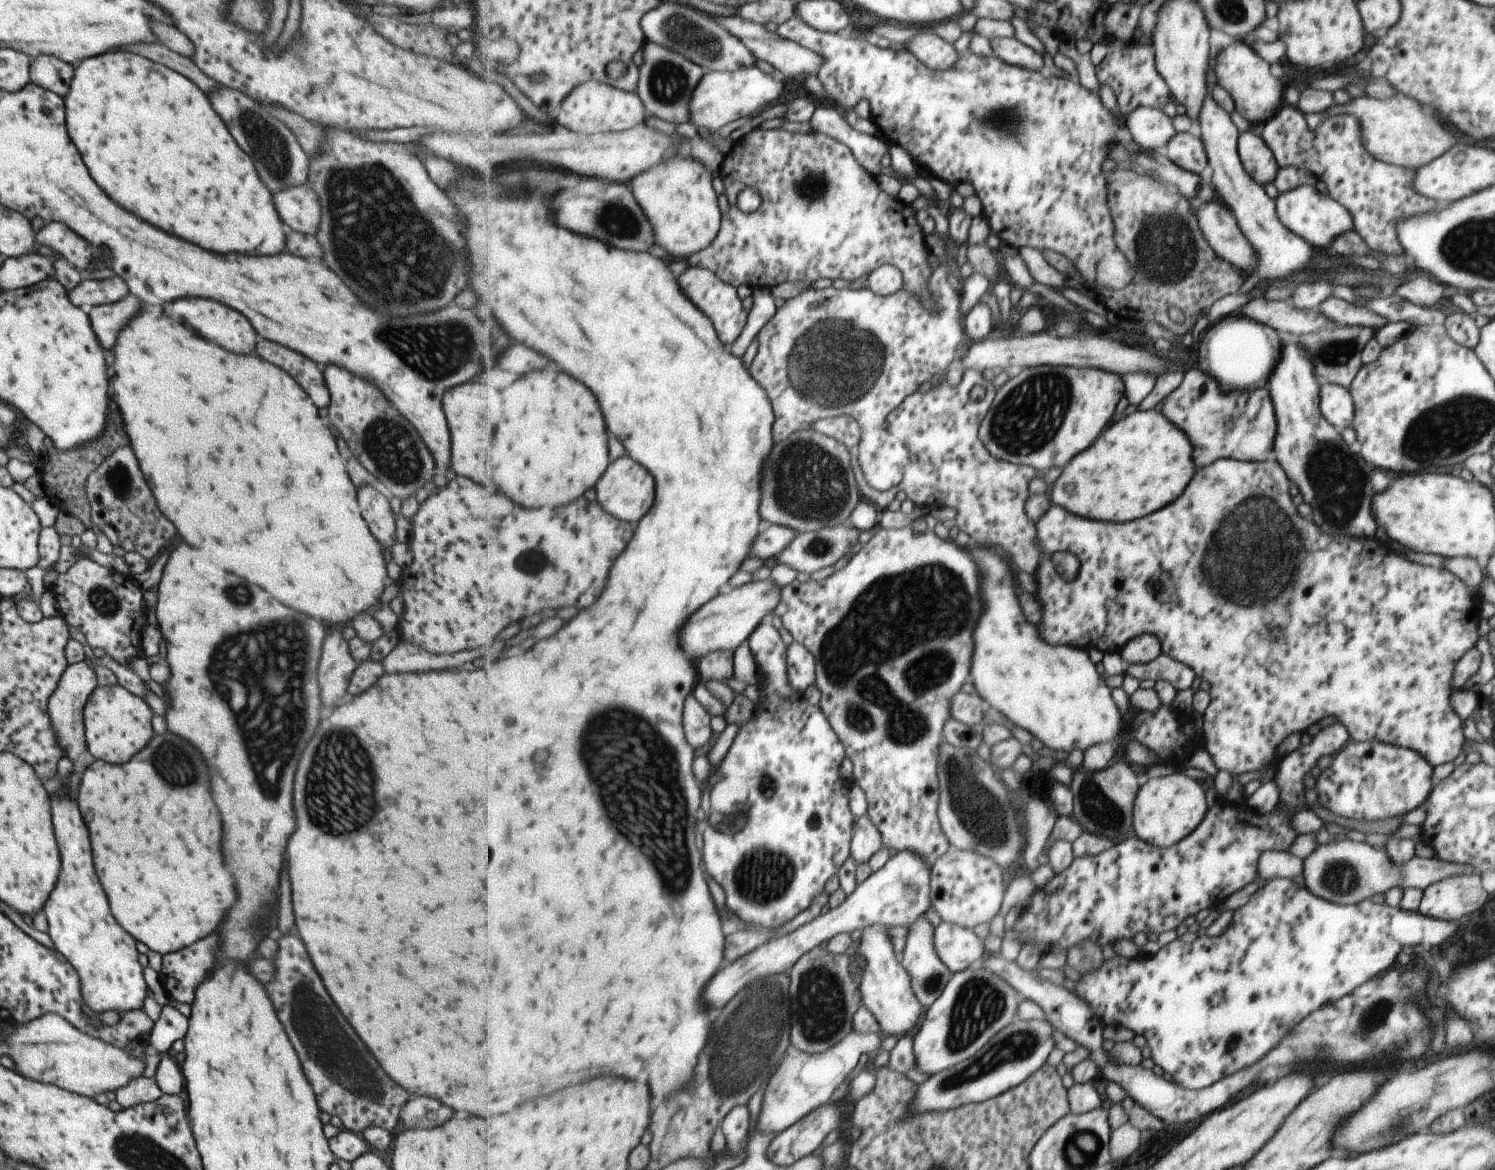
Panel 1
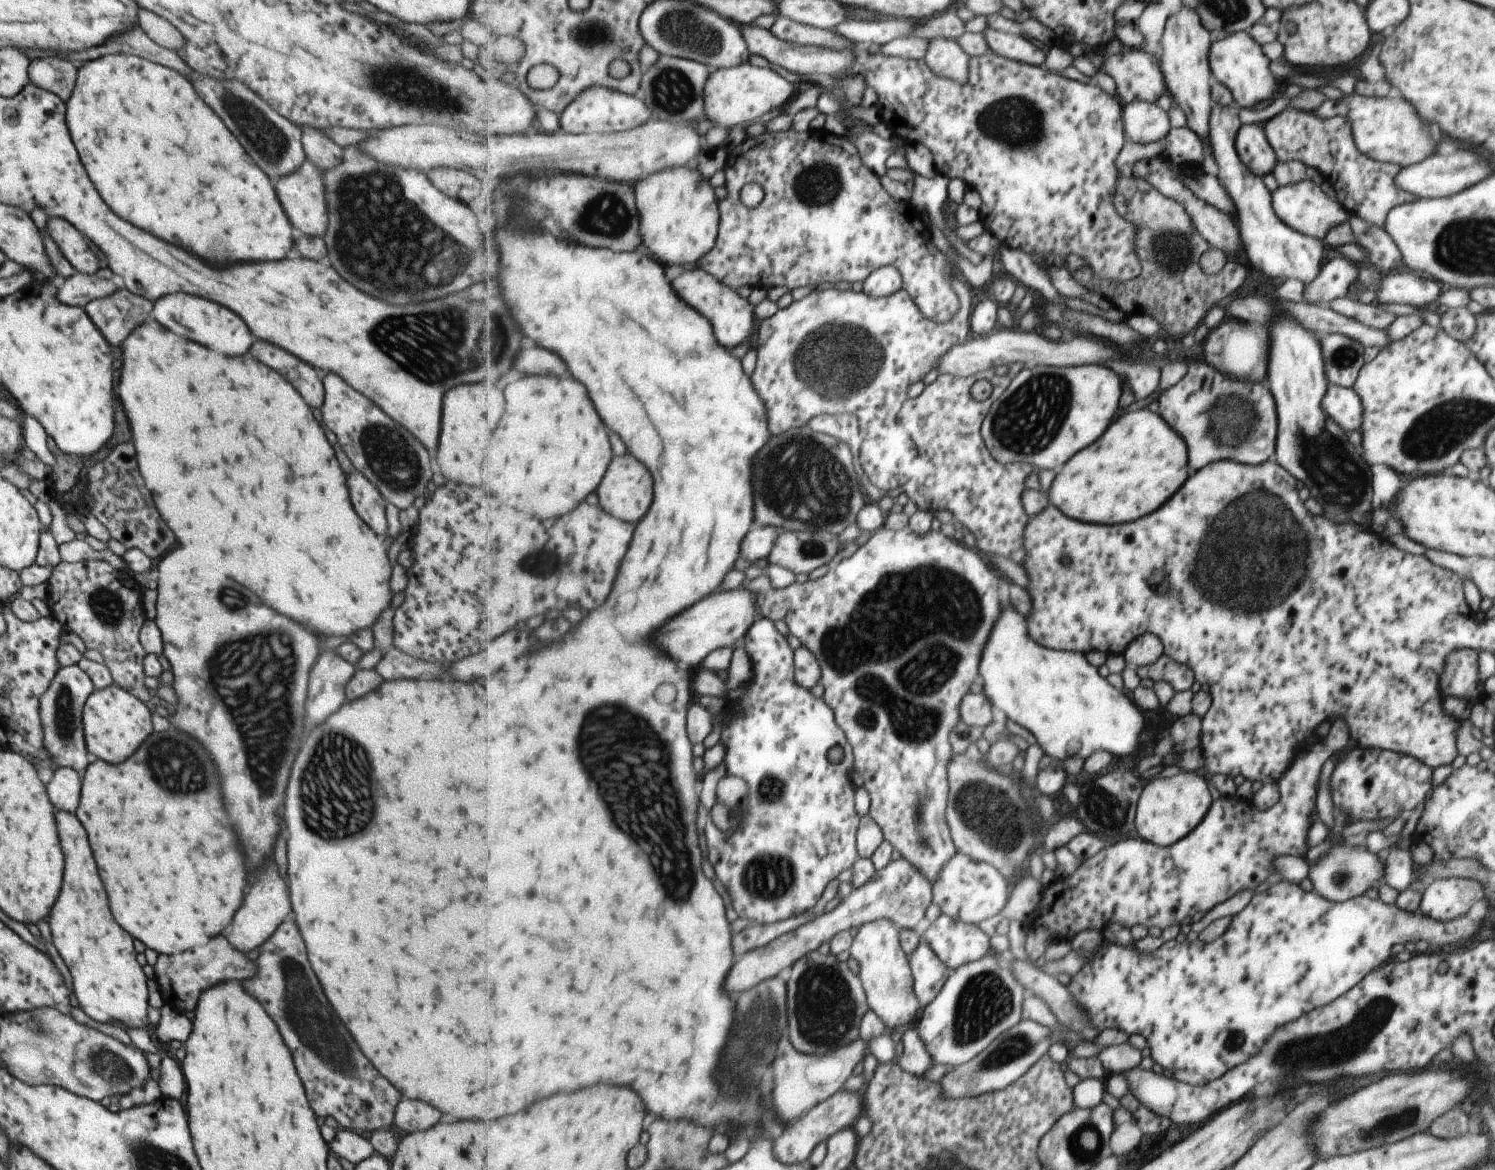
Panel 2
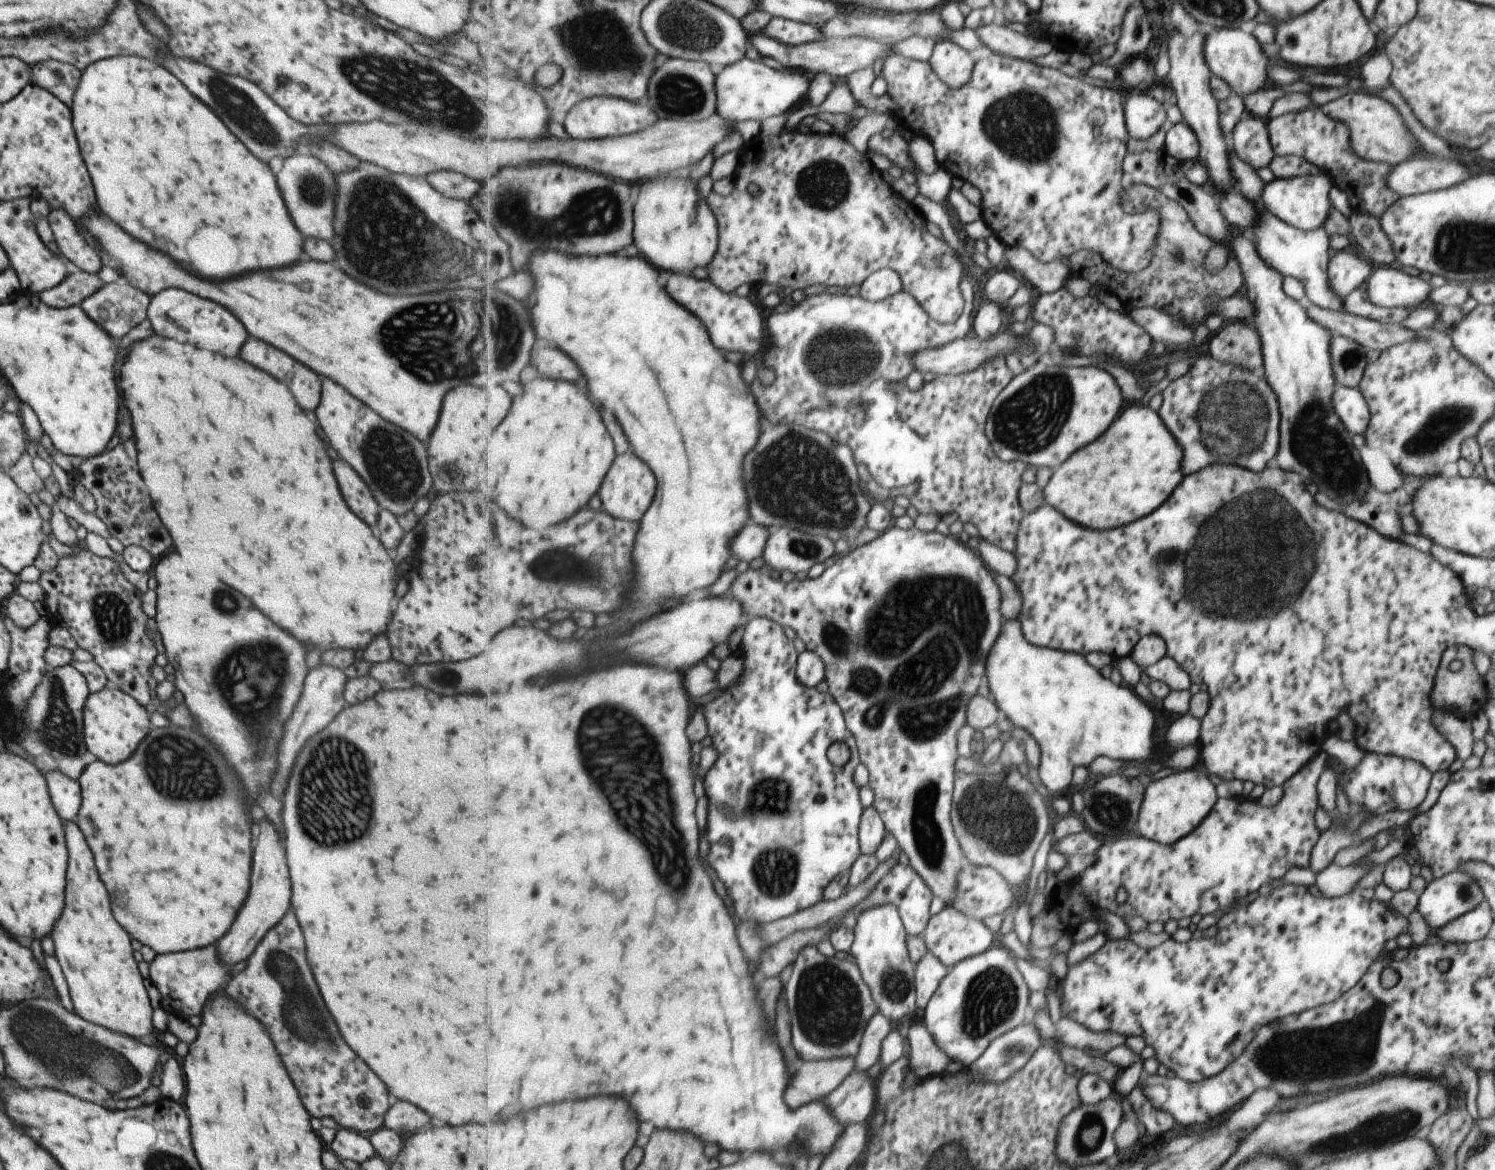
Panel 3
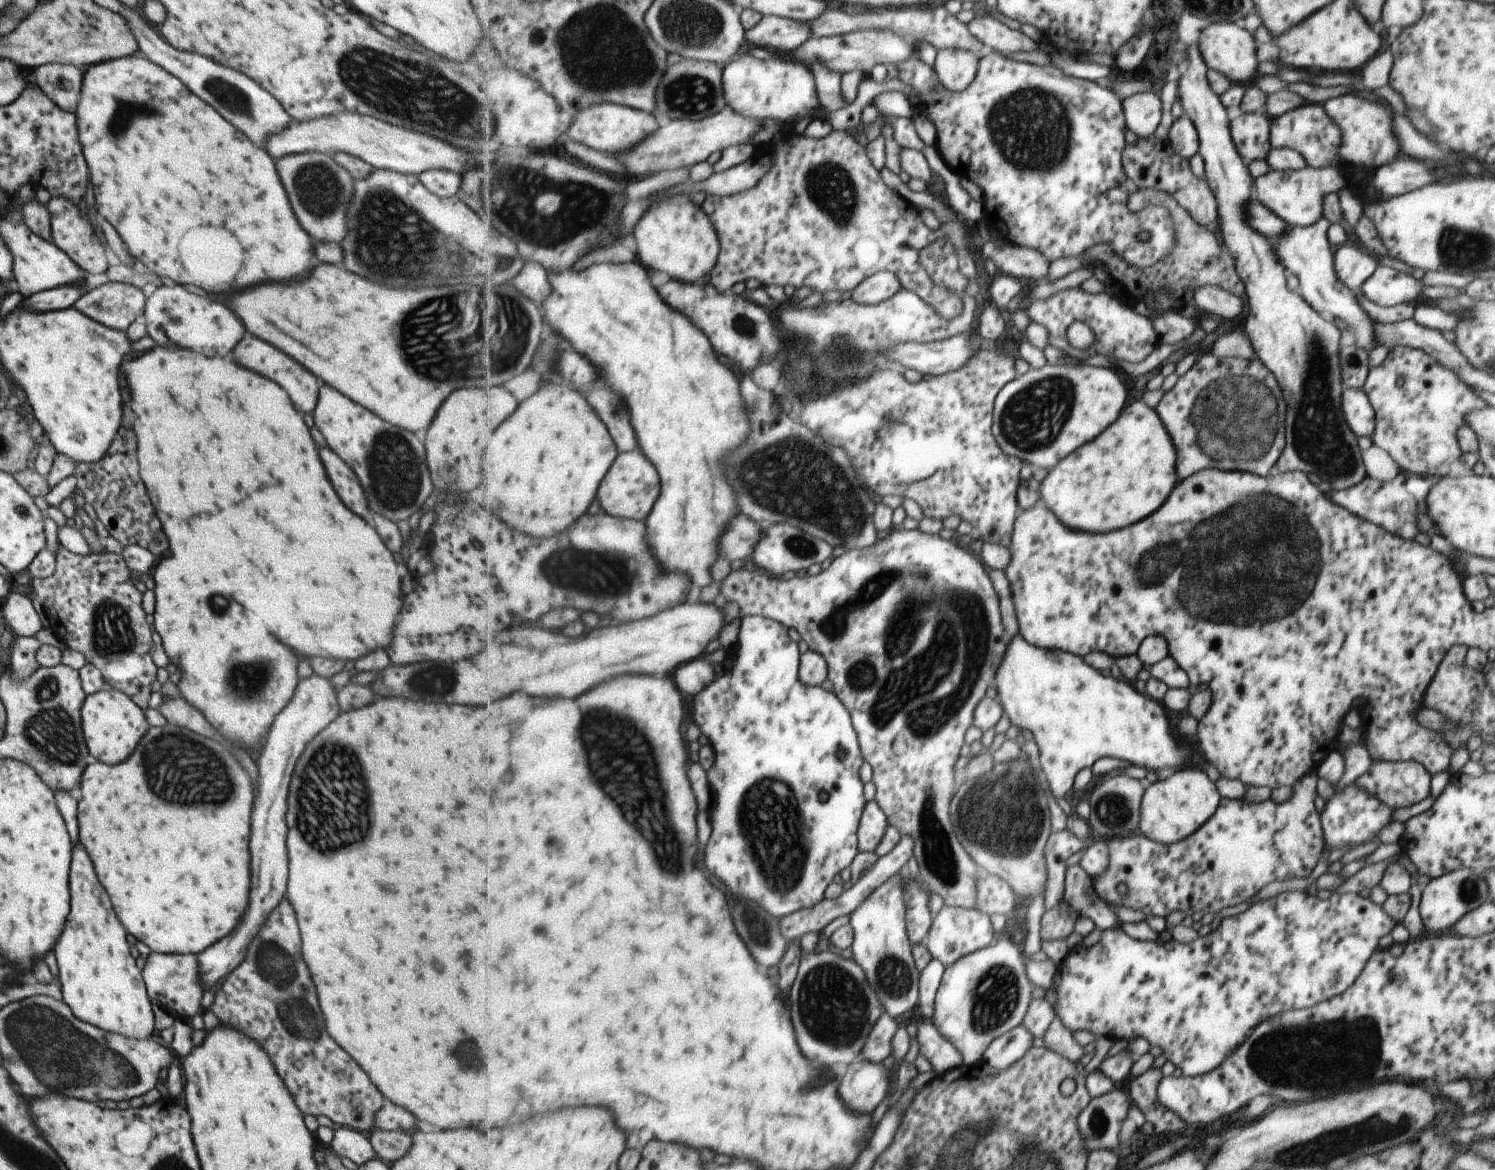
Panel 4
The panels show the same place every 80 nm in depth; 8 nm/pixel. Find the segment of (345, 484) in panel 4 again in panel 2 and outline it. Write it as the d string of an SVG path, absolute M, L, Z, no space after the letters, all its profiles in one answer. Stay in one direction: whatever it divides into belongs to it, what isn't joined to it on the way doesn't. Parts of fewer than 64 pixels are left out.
M351 472L347 478L349 498L359 518L377 535L386 535L385 500L381 493L360 472Z

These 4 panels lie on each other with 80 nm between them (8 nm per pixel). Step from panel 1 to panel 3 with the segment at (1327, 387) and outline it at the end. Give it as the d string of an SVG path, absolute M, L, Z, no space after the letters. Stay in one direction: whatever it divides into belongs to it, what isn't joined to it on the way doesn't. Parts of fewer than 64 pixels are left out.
M1335 386L1330 403L1335 416L1352 435L1363 435L1368 423L1368 406L1357 388Z

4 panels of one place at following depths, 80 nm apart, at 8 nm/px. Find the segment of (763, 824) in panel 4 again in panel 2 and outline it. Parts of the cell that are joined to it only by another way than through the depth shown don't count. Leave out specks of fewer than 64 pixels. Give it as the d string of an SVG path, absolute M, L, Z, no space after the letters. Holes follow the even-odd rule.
M767 617L757 618L754 622L754 626L750 628L750 631L746 634L746 649L751 657L755 676L751 684L747 686L747 692L736 701L735 708L733 710L724 710L724 713L719 715L714 724L722 726L721 731L721 743L726 744L727 754L725 760L714 769L711 769L704 775L704 779L700 782L700 796L701 802L707 808L709 812L707 814L707 821L705 822L705 838L706 850L708 851L708 862L714 869L715 876L721 880L731 898L733 898L733 906L737 910L737 914L741 918L747 918L754 923L773 924L779 921L787 920L791 917L798 917L803 913L807 913L811 910L816 910L819 902L821 901L825 888L829 886L829 883L837 878L843 870L852 868L852 866L858 862L860 858L857 848L858 828L861 824L861 816L857 810L856 790L851 784L851 778L849 778L849 768L853 766L853 747L850 740L846 737L846 732L839 726L837 722L837 714L835 714L833 708L822 698L815 698L809 689L803 688L798 684L795 676L794 665L794 650L789 646L785 635L781 634L777 628L775 628L775 622ZM839 746L843 750L843 758L838 763L833 763L829 760L829 748L835 748ZM725 776L741 776L747 780L747 788L751 790L749 792L749 808L747 812L741 811L739 808L736 810L728 810L725 806L715 804L715 786L719 784L719 780L723 780ZM744 819L744 825L742 828L738 828L739 821ZM729 828L729 832L723 832ZM765 874L767 874L767 894L765 894ZM767 898L767 900L765 900Z

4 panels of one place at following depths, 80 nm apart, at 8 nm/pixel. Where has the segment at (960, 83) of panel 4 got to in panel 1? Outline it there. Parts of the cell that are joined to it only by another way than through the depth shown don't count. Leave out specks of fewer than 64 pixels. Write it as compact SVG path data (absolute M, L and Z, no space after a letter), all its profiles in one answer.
M923 31L919 33L914 39L906 42L908 50L911 51L923 64L926 64L929 68L935 70L947 70L954 67L959 60L959 52L955 50L953 44L949 44L946 40L943 40L939 35L932 33L931 31Z

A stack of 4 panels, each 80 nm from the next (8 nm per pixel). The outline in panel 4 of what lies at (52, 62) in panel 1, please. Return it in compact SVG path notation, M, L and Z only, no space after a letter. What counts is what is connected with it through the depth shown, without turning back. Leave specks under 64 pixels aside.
M45 63L32 71L36 86L61 110L73 113L79 100L82 73L73 66Z

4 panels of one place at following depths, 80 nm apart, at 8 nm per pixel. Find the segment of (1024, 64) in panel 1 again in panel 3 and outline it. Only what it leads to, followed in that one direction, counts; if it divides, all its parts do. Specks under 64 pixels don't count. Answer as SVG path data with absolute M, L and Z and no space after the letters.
M998 19L976 31L991 51L1014 59L1033 61L1033 58L1047 56L1047 53L1055 49L1054 43L1048 37L1035 40L1031 36L1011 30L1007 25L1001 24Z

